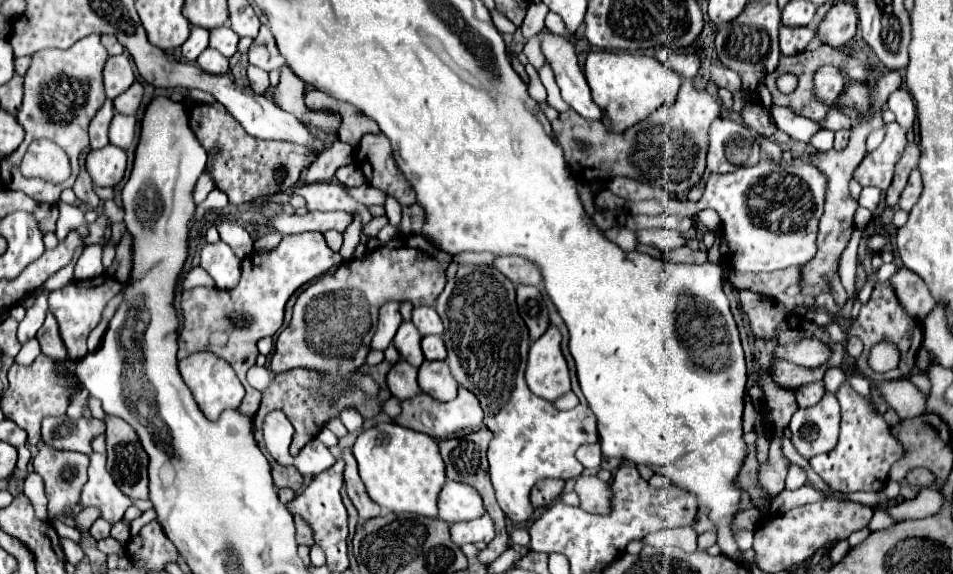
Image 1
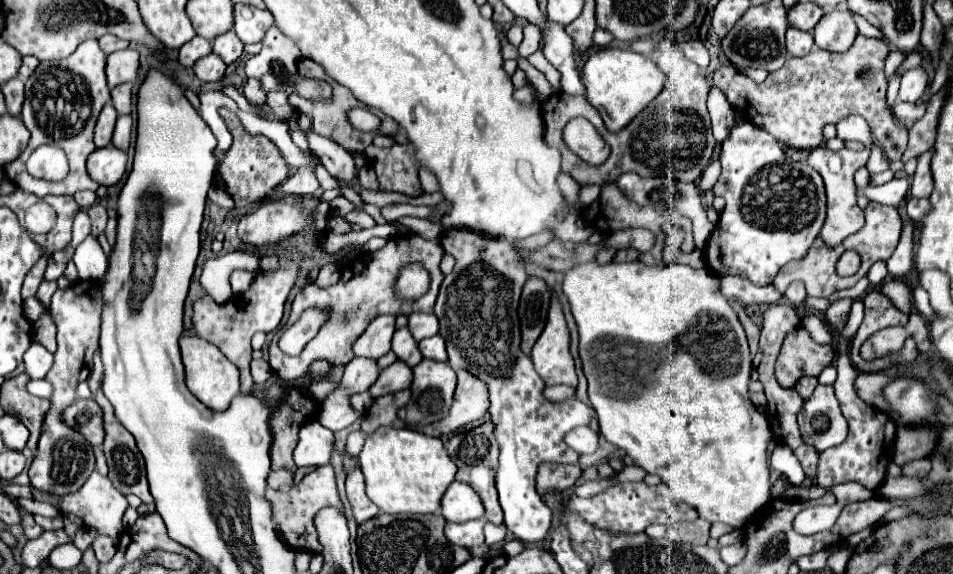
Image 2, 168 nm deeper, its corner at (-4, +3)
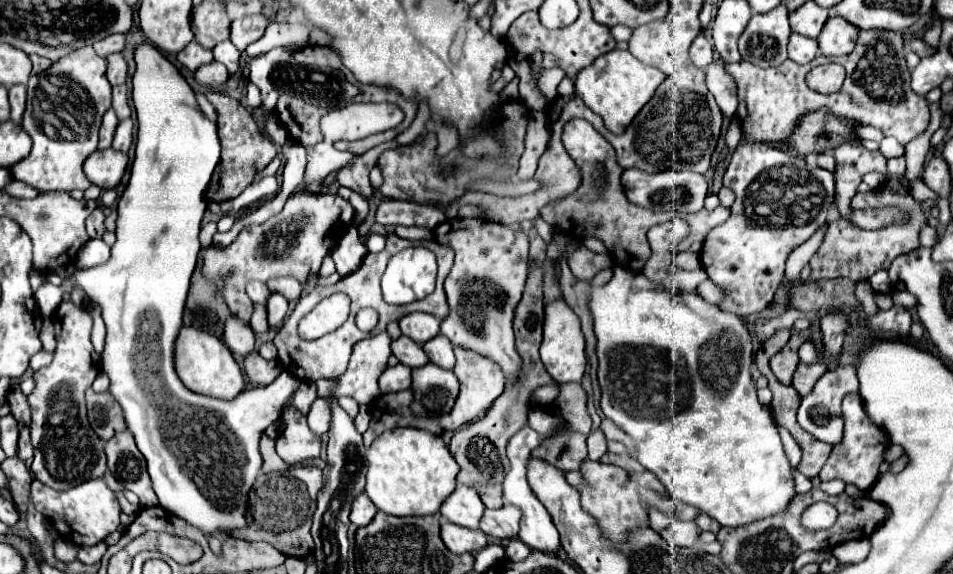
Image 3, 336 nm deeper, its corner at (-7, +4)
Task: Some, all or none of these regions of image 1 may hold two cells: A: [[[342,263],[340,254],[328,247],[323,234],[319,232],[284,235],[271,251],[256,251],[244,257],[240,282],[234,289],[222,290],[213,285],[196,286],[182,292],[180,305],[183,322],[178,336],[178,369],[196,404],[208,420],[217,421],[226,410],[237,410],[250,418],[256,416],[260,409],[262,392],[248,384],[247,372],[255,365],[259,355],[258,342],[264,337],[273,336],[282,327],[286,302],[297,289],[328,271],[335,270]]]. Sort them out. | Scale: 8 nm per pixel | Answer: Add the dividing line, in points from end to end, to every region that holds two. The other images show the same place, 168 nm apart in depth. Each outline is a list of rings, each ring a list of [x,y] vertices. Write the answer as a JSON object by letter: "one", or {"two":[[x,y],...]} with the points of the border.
{"A":{"two":[[179,360],[200,351],[209,351],[223,358],[231,366],[244,389],[237,410]]}}

